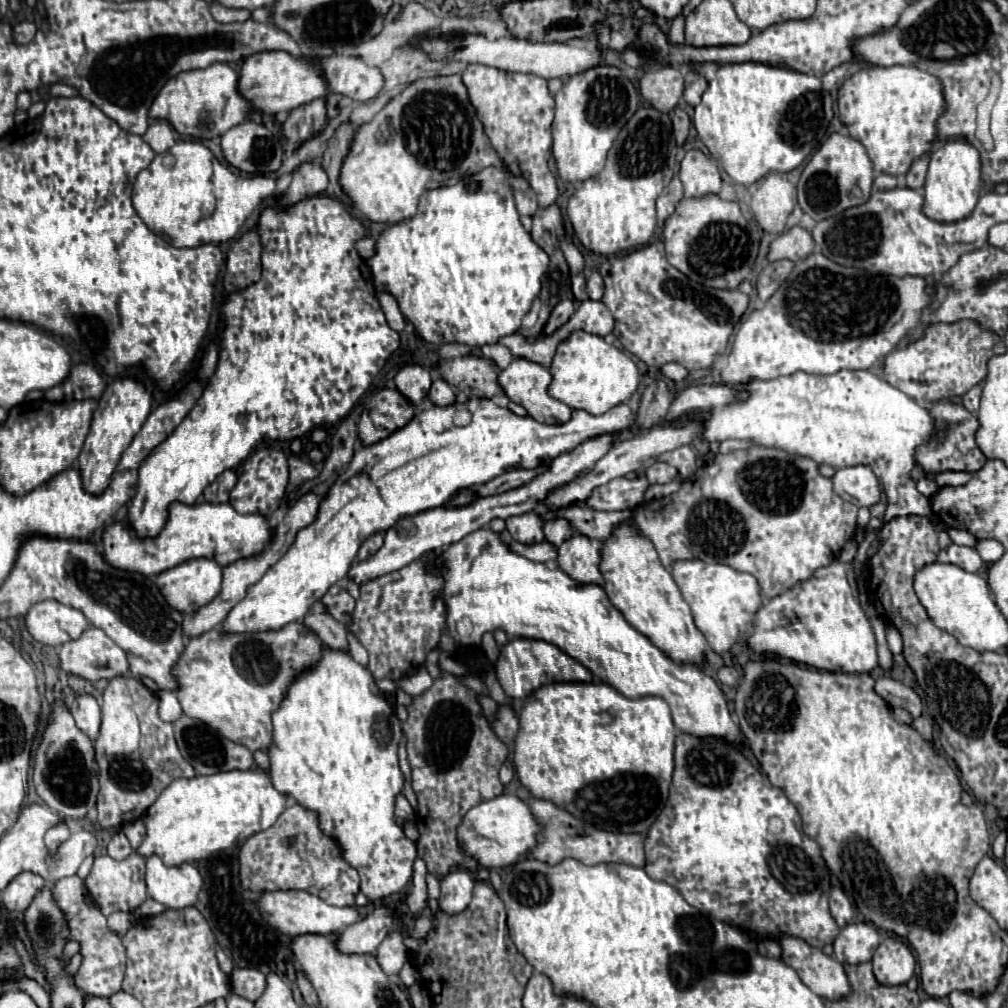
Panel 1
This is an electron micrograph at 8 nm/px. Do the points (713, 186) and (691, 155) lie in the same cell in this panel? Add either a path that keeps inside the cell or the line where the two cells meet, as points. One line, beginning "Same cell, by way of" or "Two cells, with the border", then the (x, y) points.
Same cell, by way of (707, 179), (691, 166)

